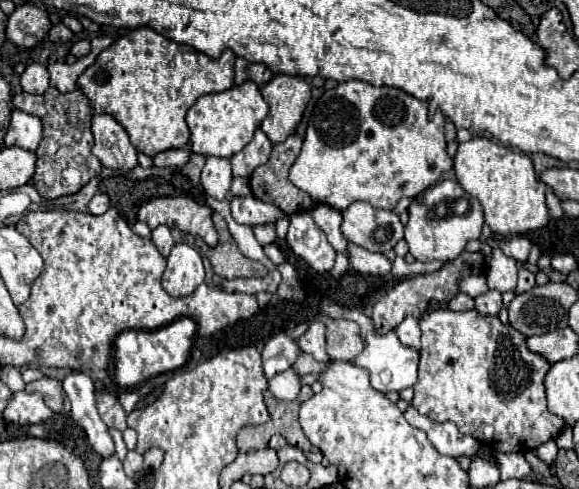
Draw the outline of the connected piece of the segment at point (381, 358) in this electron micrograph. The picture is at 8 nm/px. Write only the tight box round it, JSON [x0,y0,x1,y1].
[320,303,418,393]

